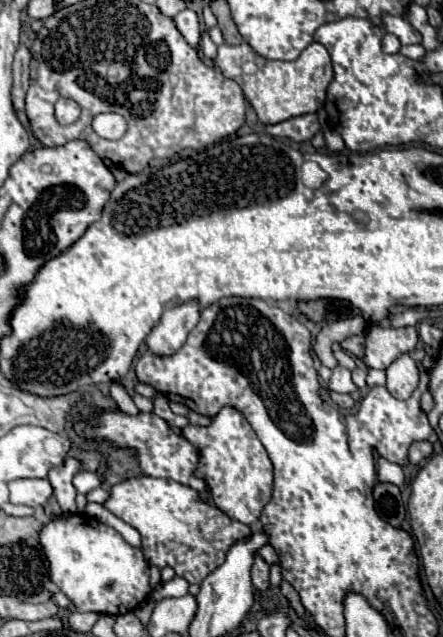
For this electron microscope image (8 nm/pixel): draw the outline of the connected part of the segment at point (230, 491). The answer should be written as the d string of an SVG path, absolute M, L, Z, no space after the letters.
M223 406L209 426L185 426L183 438L199 452L199 476L207 482L215 506L231 520L255 524L273 492L273 462L247 418L233 406Z

